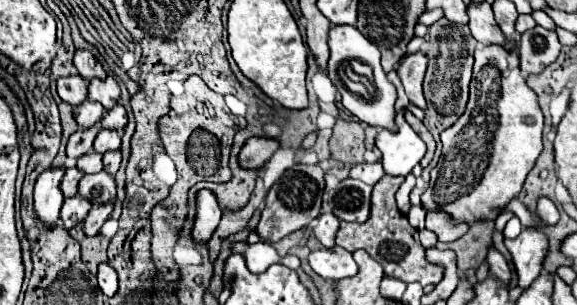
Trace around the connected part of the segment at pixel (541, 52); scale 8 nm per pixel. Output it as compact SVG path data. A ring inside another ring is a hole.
M541 26L527 30L525 34L521 34L517 48L521 72L527 76L541 74L551 62L557 60L559 52L561 52L561 42L555 32L549 32Z

